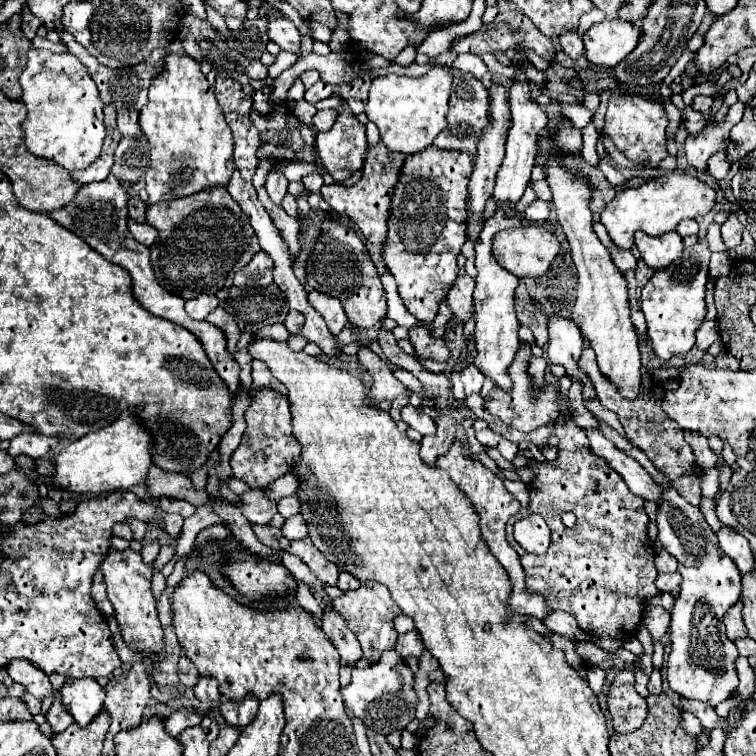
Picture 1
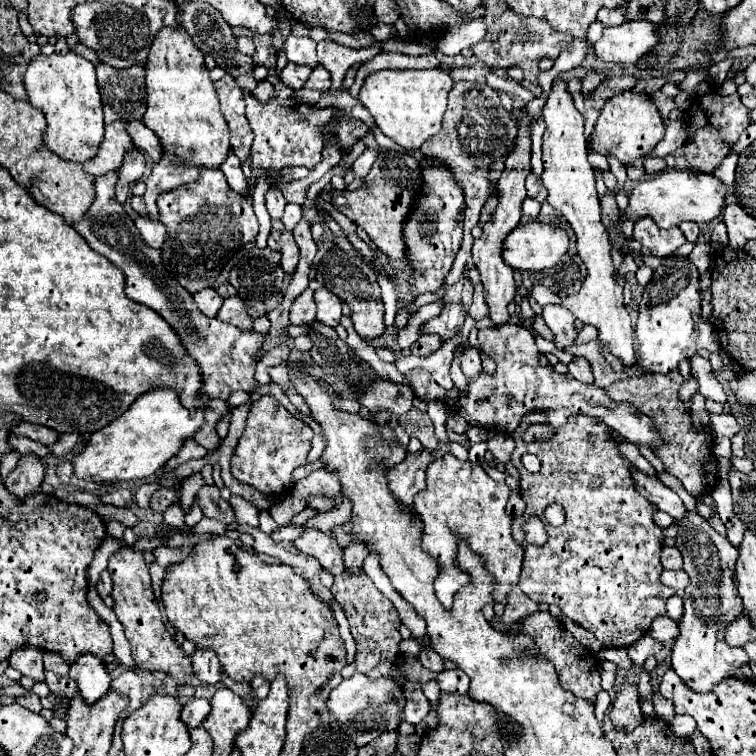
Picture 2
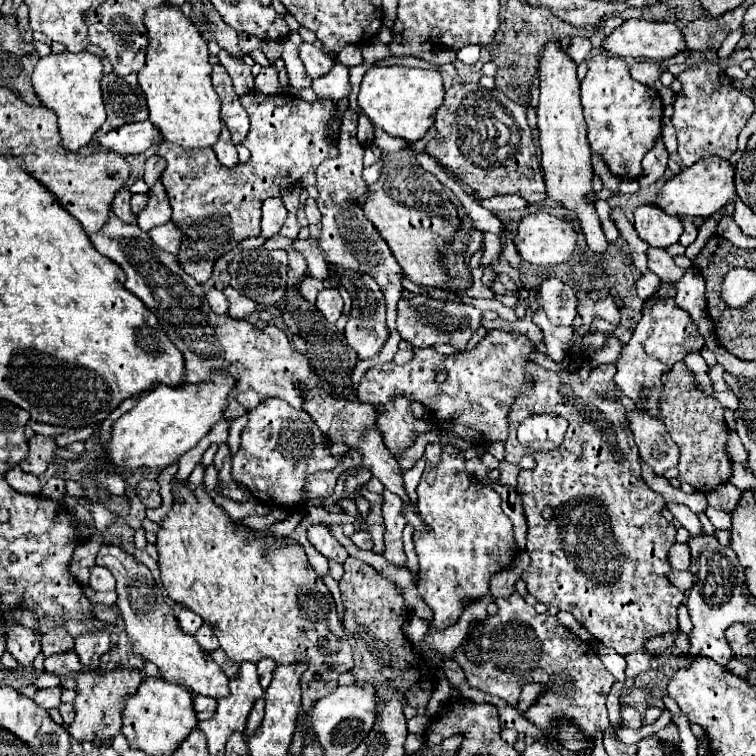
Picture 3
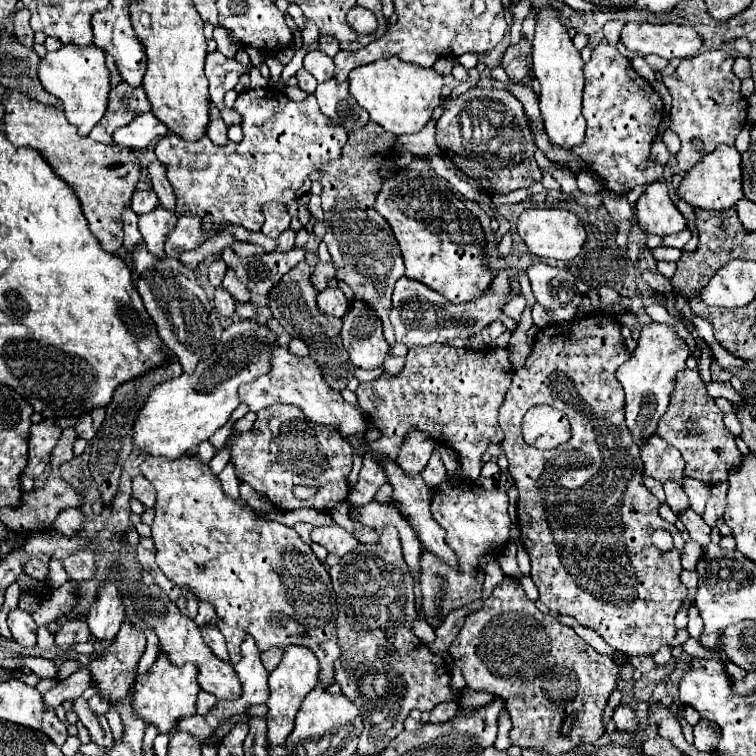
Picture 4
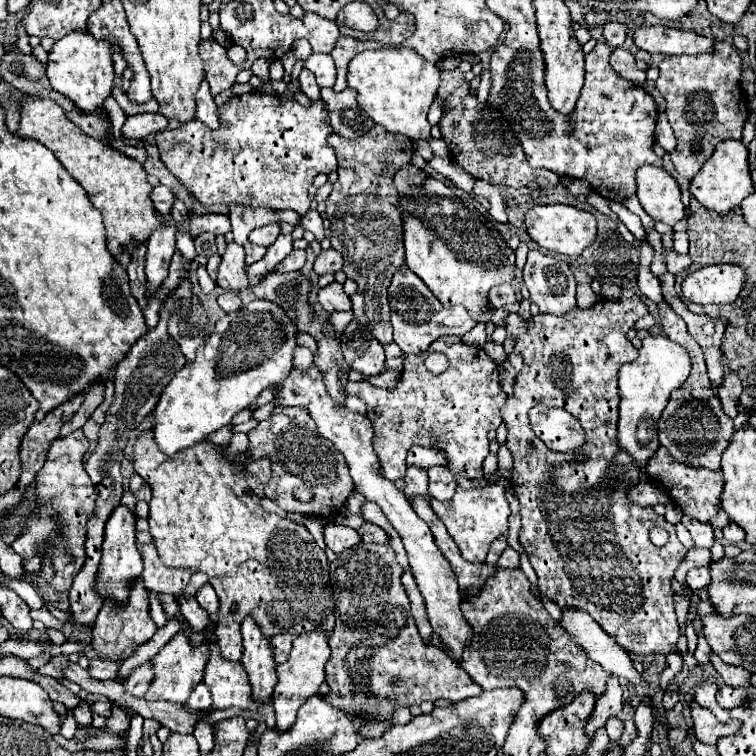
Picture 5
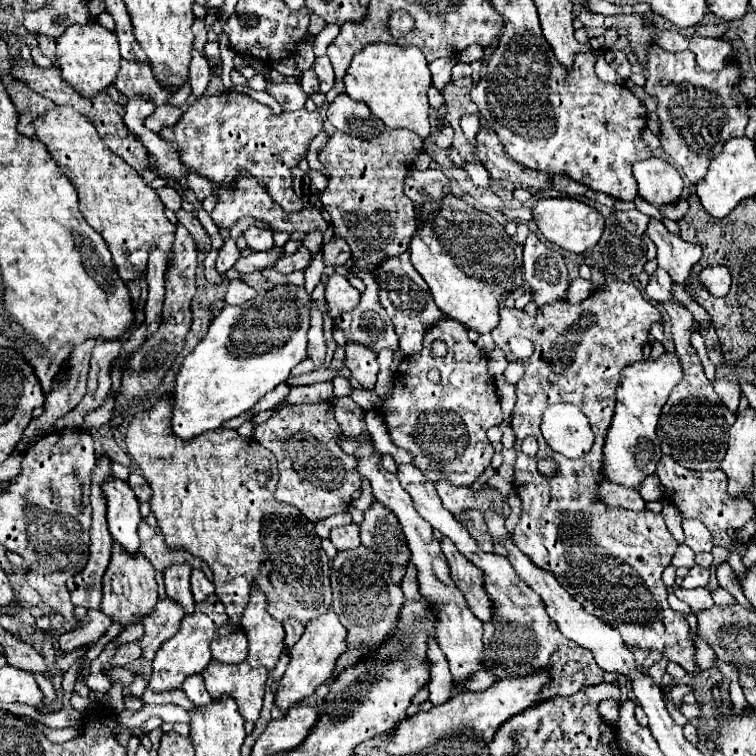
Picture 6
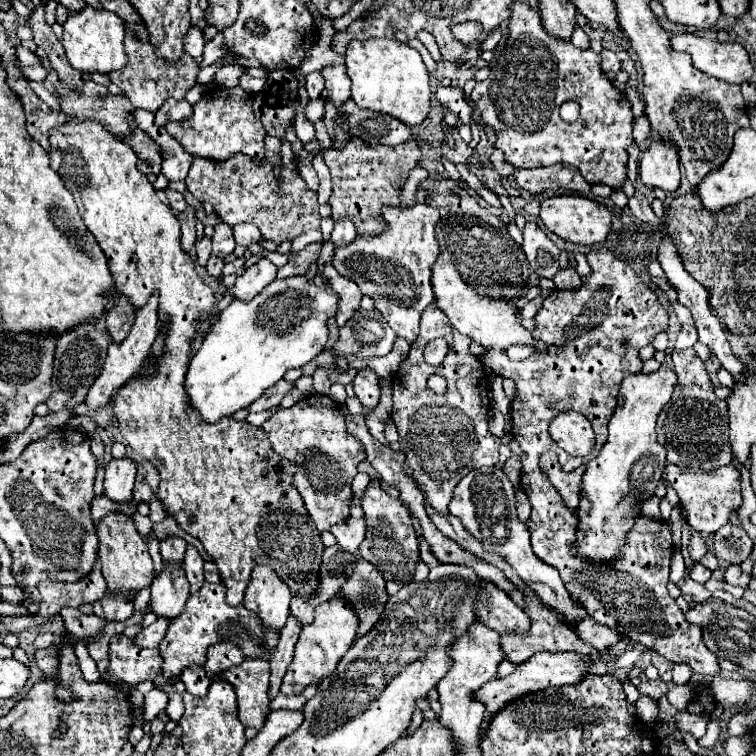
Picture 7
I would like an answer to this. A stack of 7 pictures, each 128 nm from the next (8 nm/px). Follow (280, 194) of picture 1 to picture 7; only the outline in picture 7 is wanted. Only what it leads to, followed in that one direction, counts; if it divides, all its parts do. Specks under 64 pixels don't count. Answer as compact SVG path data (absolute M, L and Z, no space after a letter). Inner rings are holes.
M236 224L234 238L236 238L236 244L242 244L242 246L250 246L252 242L260 244L264 240L264 236L260 234L260 230L254 224Z

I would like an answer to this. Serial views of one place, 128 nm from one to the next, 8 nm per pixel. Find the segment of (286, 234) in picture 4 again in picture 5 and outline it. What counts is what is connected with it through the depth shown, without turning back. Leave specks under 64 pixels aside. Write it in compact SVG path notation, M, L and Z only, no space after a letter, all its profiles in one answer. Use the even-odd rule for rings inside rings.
M282 234L282 236L278 236L278 240L276 240L272 246L268 246L266 256L264 256L260 262L248 266L246 272L248 272L248 274L265 277L266 274L274 272L274 268L276 268L290 252L292 252L292 236L284 236L284 234Z

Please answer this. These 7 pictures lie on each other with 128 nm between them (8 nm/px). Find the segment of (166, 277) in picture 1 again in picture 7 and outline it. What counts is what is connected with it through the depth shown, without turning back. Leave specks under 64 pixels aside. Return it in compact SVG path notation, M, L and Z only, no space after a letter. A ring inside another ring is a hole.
M240 86L230 90L226 88L210 90L206 96L202 96L200 102L194 104L192 118L184 122L168 122L164 128L172 138L176 138L182 144L182 148L190 156L202 156L212 158L216 162L224 162L240 152L250 156L256 164L260 164L264 158L266 130L262 122L254 116L252 96L246 94Z

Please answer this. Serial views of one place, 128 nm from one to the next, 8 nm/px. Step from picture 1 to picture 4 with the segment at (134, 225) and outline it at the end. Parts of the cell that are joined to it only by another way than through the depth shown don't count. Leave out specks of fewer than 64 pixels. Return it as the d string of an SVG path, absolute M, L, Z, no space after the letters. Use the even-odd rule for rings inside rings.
M198 216L178 217L174 230L164 240L164 252L170 258L180 256L180 252L196 250L206 240L206 232L202 230L202 220Z

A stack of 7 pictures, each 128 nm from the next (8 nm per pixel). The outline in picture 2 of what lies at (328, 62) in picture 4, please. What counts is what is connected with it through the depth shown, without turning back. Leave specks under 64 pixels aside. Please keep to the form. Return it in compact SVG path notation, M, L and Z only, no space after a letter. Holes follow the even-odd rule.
M290 34L284 42L284 52L286 58L294 64L308 64L308 66L318 66L316 58L316 42L312 38L298 38Z

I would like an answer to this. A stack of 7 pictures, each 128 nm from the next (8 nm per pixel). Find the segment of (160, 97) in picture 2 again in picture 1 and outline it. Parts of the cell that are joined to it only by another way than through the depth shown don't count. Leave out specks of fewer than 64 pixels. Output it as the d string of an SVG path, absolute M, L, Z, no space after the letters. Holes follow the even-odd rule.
M168 54L164 64L166 64L164 72L152 80L148 104L140 110L140 126L150 144L150 164L144 172L146 192L150 196L148 204L194 196L204 188L218 188L218 186L226 188L234 172L232 132L224 120L218 100L214 98L214 88L200 72L200 64L190 56L174 56L174 54Z

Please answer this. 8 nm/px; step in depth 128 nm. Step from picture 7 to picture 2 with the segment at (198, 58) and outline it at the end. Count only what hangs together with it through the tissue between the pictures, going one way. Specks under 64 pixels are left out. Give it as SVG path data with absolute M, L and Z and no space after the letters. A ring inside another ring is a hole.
M234 152L228 154L226 162L220 166L220 170L224 172L228 184L234 188L234 192L240 192L242 196L246 196L246 190L248 190L248 182L246 182L246 176L240 168L240 160L234 156Z

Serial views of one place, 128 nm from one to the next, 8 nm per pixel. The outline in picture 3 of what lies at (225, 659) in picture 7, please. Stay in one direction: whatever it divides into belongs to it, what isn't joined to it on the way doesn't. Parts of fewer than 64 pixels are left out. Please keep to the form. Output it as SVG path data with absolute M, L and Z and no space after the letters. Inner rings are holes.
M172 482L172 486L176 496L174 506L168 512L168 516L160 522L158 544L156 544L160 554L158 562L160 578L164 590L168 592L168 598L196 612L206 624L214 626L216 628L214 634L220 640L220 648L236 664L242 662L256 664L262 658L272 658L276 664L298 664L298 662L308 664L308 670L300 678L302 680L300 716L308 714L312 710L312 704L316 704L314 700L320 700L322 696L334 692L334 688L338 686L338 676L346 670L352 670L354 664L348 636L344 634L340 622L344 608L338 582L329 573L324 576L322 582L322 578L318 578L312 566L308 564L304 548L300 548L298 544L284 544L282 538L270 538L270 536L264 536L264 540L258 542L254 538L254 530L236 528L234 520L228 518L224 510L214 504L214 500L206 494L204 488L198 488L196 494L192 494L188 482L186 484Z

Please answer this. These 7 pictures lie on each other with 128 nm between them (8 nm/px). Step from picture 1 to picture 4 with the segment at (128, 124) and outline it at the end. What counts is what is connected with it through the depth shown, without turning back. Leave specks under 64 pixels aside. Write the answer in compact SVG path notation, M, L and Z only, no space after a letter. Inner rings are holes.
M154 160L154 162L148 164L148 180L150 180L152 190L158 194L160 204L164 208L176 212L176 208L174 208L174 204L176 204L174 202L174 192L172 192L172 186L170 186L168 178L166 178L166 168L164 168L164 164L160 164L160 160Z

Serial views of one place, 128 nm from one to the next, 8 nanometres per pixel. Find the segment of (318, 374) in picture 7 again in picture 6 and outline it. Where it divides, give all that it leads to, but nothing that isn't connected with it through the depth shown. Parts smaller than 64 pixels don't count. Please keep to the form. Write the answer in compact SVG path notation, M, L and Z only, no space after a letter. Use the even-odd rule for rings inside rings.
M310 298L310 330L308 330L308 356L316 364L322 366L326 358L326 342L322 336L322 312L318 310L316 302Z

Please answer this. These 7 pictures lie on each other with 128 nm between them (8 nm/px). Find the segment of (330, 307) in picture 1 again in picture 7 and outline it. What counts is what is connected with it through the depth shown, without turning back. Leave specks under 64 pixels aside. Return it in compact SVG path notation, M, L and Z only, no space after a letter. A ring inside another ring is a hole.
M326 264L324 274L326 274L326 278L328 278L332 290L334 290L334 292L338 294L338 298L340 298L336 322L338 322L338 326L342 326L342 324L346 324L348 318L360 308L360 298L362 298L362 294L360 294L360 290L358 290L358 286L356 286L352 280L340 276L340 274L336 272L336 268L332 268L332 264Z

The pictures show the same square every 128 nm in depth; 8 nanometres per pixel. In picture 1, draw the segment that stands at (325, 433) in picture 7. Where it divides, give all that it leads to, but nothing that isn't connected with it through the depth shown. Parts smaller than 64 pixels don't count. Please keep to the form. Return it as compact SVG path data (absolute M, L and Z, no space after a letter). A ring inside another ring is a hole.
M260 388L250 400L250 406L246 410L248 432L230 458L234 476L246 482L250 488L266 488L270 482L284 476L294 466L292 460L300 456L300 444L292 438L288 406L288 398L270 388Z

